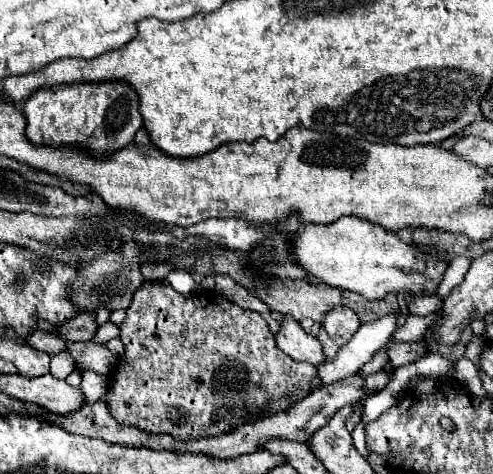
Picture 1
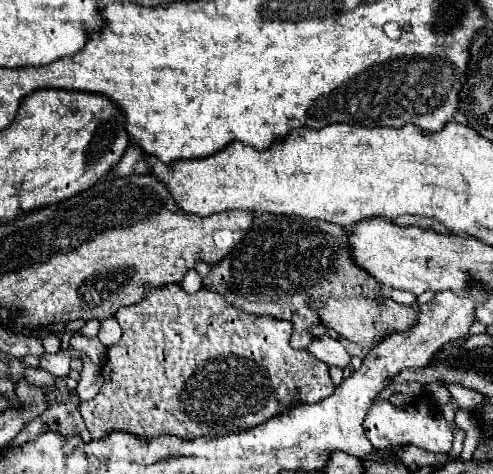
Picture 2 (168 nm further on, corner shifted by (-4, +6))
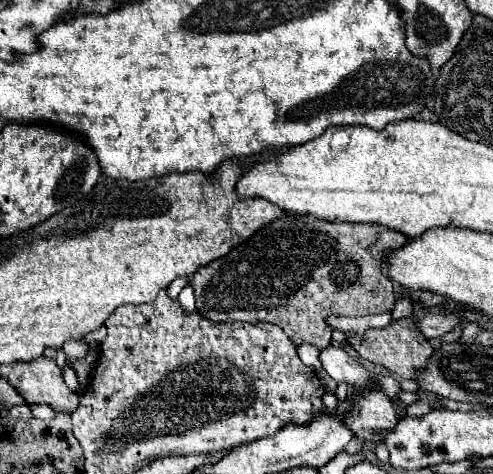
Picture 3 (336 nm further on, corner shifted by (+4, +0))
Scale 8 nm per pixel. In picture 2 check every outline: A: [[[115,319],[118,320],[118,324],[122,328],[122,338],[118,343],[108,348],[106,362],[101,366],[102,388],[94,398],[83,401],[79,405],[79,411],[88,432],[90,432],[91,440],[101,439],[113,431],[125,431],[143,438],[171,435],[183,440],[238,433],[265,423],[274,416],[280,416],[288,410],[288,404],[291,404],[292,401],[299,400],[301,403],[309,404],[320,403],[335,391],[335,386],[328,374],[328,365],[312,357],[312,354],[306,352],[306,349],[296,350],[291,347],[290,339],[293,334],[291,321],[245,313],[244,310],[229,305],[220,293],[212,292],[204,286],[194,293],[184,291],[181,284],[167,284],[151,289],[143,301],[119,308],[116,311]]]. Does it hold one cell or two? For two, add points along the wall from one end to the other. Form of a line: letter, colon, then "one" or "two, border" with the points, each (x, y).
A: one

